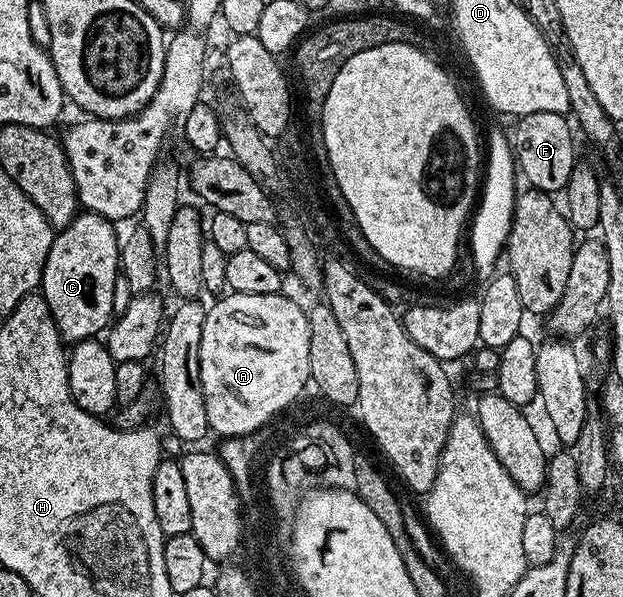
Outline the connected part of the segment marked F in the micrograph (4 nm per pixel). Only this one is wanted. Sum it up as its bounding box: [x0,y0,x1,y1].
[514,111,578,195]

